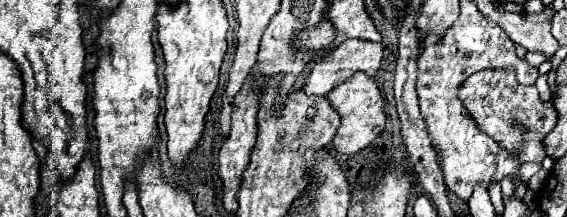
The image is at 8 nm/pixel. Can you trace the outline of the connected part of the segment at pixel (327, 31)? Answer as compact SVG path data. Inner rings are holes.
M320 20L316 24L316 28L310 28L308 32L302 32L300 36L300 44L304 46L304 52L310 54L310 50L324 50L330 40L334 40L334 28L326 22L326 20Z

